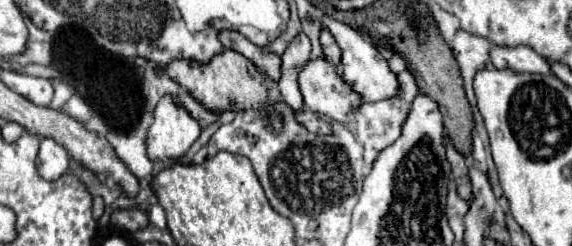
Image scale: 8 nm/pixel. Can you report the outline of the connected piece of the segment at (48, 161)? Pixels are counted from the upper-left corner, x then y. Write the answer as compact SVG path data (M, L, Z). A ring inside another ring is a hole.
M43 136L41 138L41 148L37 156L37 170L45 180L57 180L63 176L69 168L69 154L67 150L57 144L53 138Z

